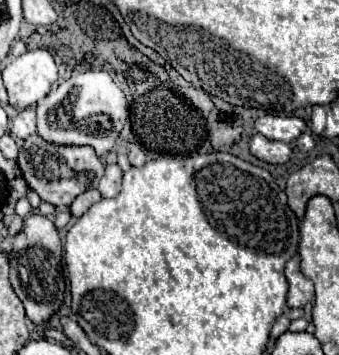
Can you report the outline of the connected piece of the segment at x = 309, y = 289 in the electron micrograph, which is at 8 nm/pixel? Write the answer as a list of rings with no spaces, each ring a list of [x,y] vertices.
[[[294,254],[284,268],[286,280],[290,284],[288,290],[288,306],[290,308],[302,308],[304,304],[314,300],[314,284],[300,272],[300,256]]]

